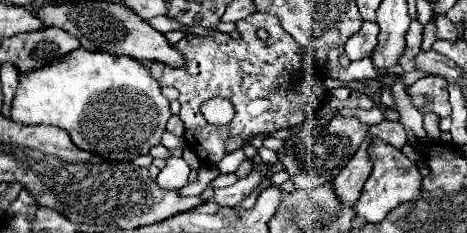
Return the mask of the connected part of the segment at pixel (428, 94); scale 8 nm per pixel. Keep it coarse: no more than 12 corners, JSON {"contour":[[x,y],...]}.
{"contour":[[427,75],[407,87],[421,113],[451,115],[447,81]]}

